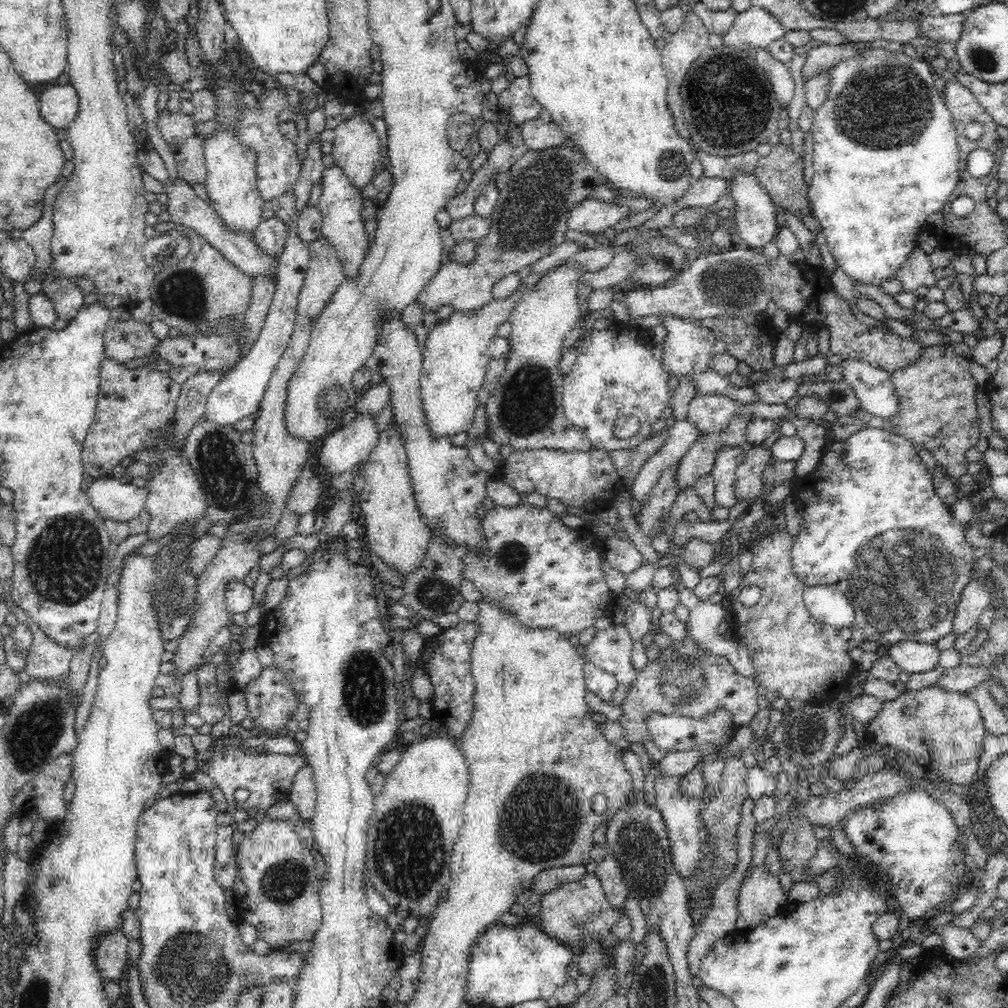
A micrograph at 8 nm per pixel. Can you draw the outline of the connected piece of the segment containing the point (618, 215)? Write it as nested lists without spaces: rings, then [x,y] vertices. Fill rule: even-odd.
[[[586,198],[586,200],[582,201],[581,203],[576,203],[572,208],[569,208],[569,211],[568,211],[568,229],[569,230],[577,230],[578,232],[586,232],[586,233],[596,233],[597,234],[604,234],[605,230],[608,229],[608,228],[613,228],[620,219],[626,217],[628,218],[628,216],[630,216],[631,213],[636,213],[636,212],[631,212],[631,210],[629,210],[629,208],[626,208],[626,206],[620,206],[619,204],[611,204],[611,202],[604,202],[600,199],[589,199],[589,198]]]

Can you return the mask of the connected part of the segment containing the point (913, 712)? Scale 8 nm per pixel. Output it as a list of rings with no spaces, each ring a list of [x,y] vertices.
[[[933,684],[920,690],[906,690],[896,700],[883,704],[879,714],[868,724],[860,725],[858,730],[880,743],[903,751],[911,761],[927,771],[932,771],[950,784],[970,785],[978,776],[978,765],[982,754],[984,738],[988,735],[977,701],[972,700],[968,692],[946,691]]]

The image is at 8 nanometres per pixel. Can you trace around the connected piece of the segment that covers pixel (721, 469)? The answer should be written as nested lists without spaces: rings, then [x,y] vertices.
[[[724,446],[718,456],[710,474],[715,482],[715,502],[718,507],[731,508],[735,506],[736,471],[740,461],[745,457],[740,446]]]

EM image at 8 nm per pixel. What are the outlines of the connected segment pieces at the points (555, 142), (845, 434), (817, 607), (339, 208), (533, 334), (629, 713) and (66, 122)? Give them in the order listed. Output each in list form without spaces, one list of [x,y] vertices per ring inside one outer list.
[[[532,117],[519,124],[520,134],[529,150],[540,151],[546,148],[558,148],[568,140],[566,134],[552,121],[546,122],[539,117]]]
[[[950,344],[929,346],[922,350],[919,360],[906,369],[901,369],[891,375],[891,382],[896,389],[898,401],[900,401],[900,410],[890,418],[880,418],[859,409],[858,412],[848,417],[838,417],[829,424],[829,435],[834,435],[836,439],[845,441],[852,433],[863,428],[881,428],[903,436],[916,447],[916,452],[920,447],[926,448],[937,460],[939,468],[942,468],[947,474],[957,481],[960,476],[967,473],[968,461],[964,452],[969,448],[976,447],[976,442],[980,438],[978,430],[978,412],[976,411],[975,394],[980,391],[976,380],[971,374],[971,362],[967,357],[961,357],[954,353]]]
[[[832,586],[805,587],[803,597],[810,614],[837,632],[854,624],[854,607],[846,595]]]
[[[333,165],[324,168],[322,174],[322,194],[318,200],[318,208],[321,212],[322,235],[338,252],[338,257],[343,266],[346,278],[352,278],[360,272],[360,264],[364,262],[370,246],[365,232],[365,224],[362,219],[361,206],[364,196],[362,190],[351,186],[351,182],[340,167]]]
[[[567,260],[564,265],[560,267],[556,266],[552,268],[548,274],[546,274],[540,282],[536,284],[535,287],[530,288],[529,292],[523,297],[523,300],[517,305],[517,308],[514,308],[512,315],[508,317],[507,322],[510,322],[512,327],[512,332],[509,336],[510,340],[510,352],[508,352],[508,359],[506,362],[506,368],[504,372],[502,372],[502,376],[500,376],[500,381],[495,386],[492,395],[487,400],[485,404],[487,410],[488,417],[488,430],[487,434],[489,434],[489,438],[492,439],[496,444],[502,446],[503,444],[510,444],[514,451],[527,451],[527,450],[540,450],[540,449],[554,449],[554,450],[564,450],[568,452],[586,452],[592,448],[592,445],[587,442],[587,439],[583,435],[583,432],[577,430],[572,426],[572,423],[566,418],[563,409],[563,388],[562,386],[562,372],[560,372],[560,368],[558,368],[558,364],[560,364],[561,356],[562,356],[562,342],[564,342],[564,336],[566,336],[566,332],[570,332],[576,326],[576,323],[581,316],[579,312],[580,305],[578,303],[578,296],[580,294],[578,290],[578,278],[580,276],[584,276],[586,270],[578,270],[574,267],[565,267]]]
[[[686,636],[682,642],[676,642],[674,648],[680,648],[676,652],[686,654],[672,654],[670,666],[668,658],[660,662],[648,662],[648,666],[640,670],[636,682],[626,694],[620,726],[624,728],[624,737],[630,745],[650,740],[648,718],[657,713],[680,715],[698,721],[711,713],[726,712],[736,727],[748,727],[752,720],[762,715],[758,705],[758,682],[740,676],[728,658],[700,650],[690,636]]]
[[[70,83],[50,85],[39,97],[40,115],[55,129],[67,129],[78,115],[78,98],[78,91]]]

